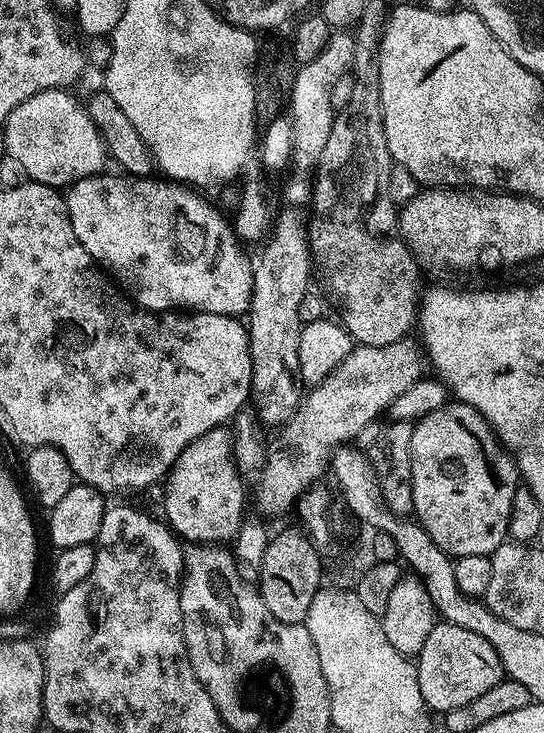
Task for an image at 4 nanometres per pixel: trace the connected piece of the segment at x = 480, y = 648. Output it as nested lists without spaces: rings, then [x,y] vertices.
[[[437,622],[434,630],[430,630],[414,663],[418,674],[418,690],[422,690],[426,706],[436,714],[458,710],[458,706],[474,702],[474,698],[486,694],[486,690],[494,690],[494,686],[505,679],[502,662],[486,638],[447,622]]]

